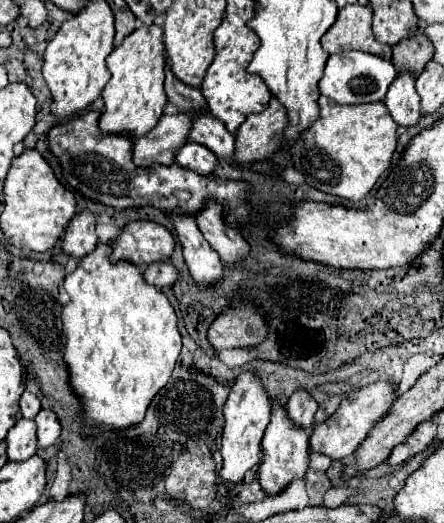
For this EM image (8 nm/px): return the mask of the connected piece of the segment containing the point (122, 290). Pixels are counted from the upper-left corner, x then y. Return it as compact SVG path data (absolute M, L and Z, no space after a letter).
M110 243L98 245L84 257L78 263L78 269L72 275L66 275L64 289L70 295L70 301L62 309L66 345L64 363L68 363L70 385L82 405L80 435L96 437L96 433L102 431L120 431L138 425L154 395L168 383L182 349L182 337L176 325L178 319L170 301L162 291L144 281L142 271L136 265L128 261L110 263Z

